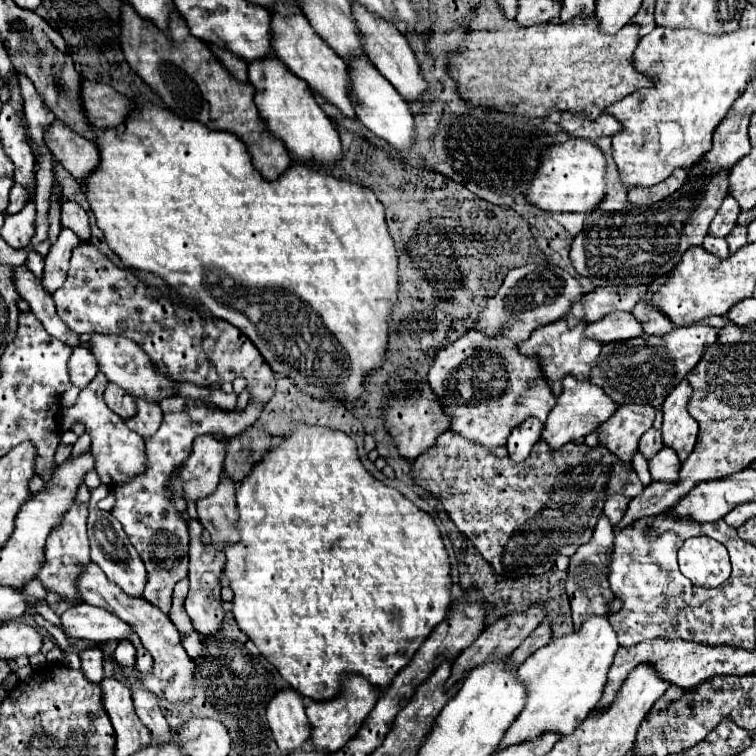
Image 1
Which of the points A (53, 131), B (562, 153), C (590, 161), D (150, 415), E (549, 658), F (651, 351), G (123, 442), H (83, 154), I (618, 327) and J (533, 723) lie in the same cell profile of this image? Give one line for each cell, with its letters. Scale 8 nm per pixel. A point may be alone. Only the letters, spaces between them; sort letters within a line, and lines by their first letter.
A H
B C
D
E J
F
G
I

